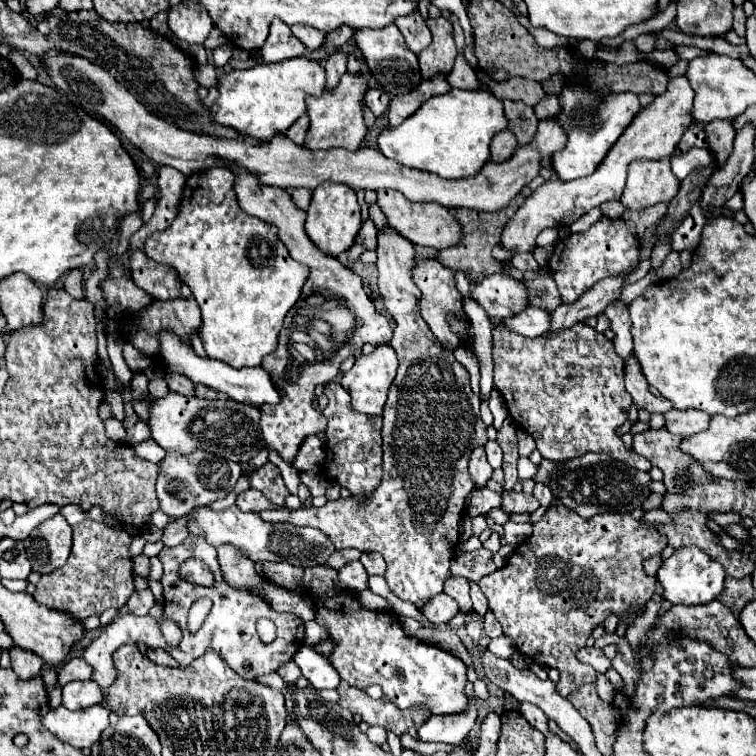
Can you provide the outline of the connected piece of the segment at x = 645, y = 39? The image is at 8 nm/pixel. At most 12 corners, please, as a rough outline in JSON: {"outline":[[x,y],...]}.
{"outline":[[650,33],[634,41],[638,51],[650,53],[656,49],[656,37]]}

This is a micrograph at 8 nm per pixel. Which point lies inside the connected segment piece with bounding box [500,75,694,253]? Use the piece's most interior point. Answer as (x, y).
(655, 132)

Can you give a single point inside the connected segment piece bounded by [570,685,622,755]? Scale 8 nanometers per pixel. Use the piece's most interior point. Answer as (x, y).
(605, 719)

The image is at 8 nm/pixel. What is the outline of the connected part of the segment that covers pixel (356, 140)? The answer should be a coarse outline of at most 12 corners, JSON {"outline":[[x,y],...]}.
{"outline":[[346,73],[306,99],[306,149],[356,151],[368,83]]}

